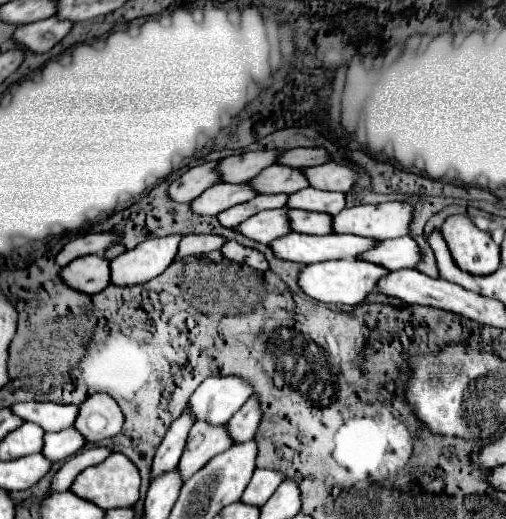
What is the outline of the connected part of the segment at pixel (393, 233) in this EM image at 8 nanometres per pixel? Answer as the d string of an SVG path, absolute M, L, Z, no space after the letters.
M385 202L377 206L353 206L333 216L335 234L355 234L363 238L399 238L409 234L413 208L403 202Z

